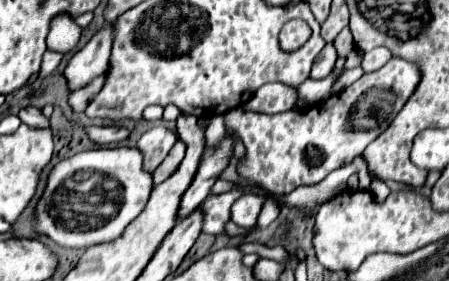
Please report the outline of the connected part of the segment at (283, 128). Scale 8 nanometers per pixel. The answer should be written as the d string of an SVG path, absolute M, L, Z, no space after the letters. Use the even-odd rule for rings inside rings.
M392 58L380 70L364 74L340 94L304 112L300 108L280 114L260 114L244 108L226 112L226 126L236 130L246 146L246 154L238 162L238 174L274 194L288 194L302 184L324 180L332 170L360 156L366 146L388 128L416 84L416 66L402 58Z

